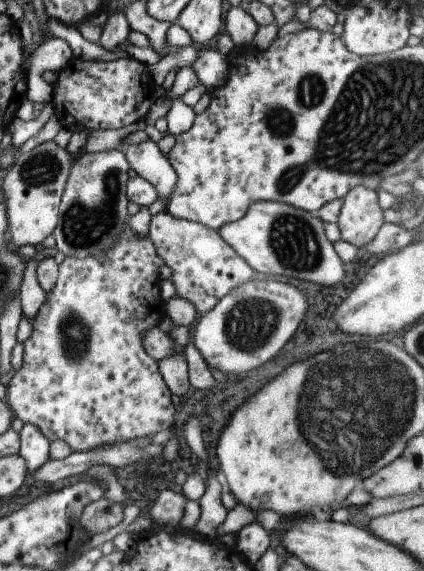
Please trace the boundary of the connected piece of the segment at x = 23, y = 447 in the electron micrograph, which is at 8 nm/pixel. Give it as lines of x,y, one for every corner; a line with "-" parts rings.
25,423
18,432
20,436
20,452
26,462
30,474
34,473
39,466
44,465
50,458
50,440
37,428
37,425

